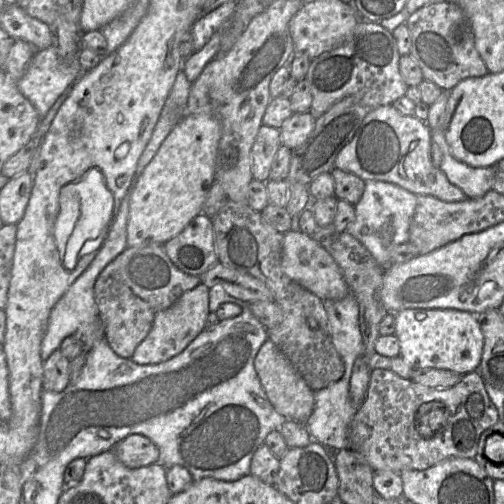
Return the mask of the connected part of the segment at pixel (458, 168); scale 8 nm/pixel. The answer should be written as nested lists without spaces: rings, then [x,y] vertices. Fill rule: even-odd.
[[[442,129],[431,130],[431,158],[467,198],[481,197],[493,187],[493,167],[472,167],[457,160],[451,154]]]

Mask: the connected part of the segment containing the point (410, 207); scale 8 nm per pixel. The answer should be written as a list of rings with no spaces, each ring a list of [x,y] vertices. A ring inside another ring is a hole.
[[[365,181],[365,188],[355,206],[355,219],[346,231],[358,239],[383,267],[390,265],[390,252],[394,246],[408,242],[409,228],[417,205],[417,195],[395,184]]]

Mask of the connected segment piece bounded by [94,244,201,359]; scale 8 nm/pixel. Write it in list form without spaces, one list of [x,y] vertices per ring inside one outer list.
[[[162,244],[127,247],[102,270],[94,285],[95,304],[98,315],[104,323],[106,342],[117,355],[131,359],[136,347],[148,335],[156,315],[169,308],[185,292],[200,283],[199,276],[187,274],[173,264]]]

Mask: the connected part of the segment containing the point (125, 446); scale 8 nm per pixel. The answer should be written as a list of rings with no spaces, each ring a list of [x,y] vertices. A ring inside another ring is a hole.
[[[131,434],[111,449],[115,457],[129,468],[155,464],[159,460],[158,447],[147,437]]]

